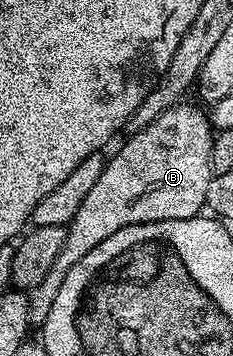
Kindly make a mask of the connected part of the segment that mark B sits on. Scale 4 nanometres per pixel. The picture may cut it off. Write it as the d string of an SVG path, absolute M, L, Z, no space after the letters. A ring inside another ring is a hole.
M189 102L175 104L174 107L158 114L150 126L131 133L128 141L113 156L107 157L102 178L86 194L78 214L66 225L68 234L54 266L50 266L46 278L38 282L28 292L30 306L30 325L33 329L43 329L46 318L50 318L50 309L54 307L54 298L66 282L66 274L98 242L110 234L118 234L126 226L149 224L163 220L189 220L201 215L206 202L206 190L212 177L210 150L214 129L208 122L205 109L195 108Z

